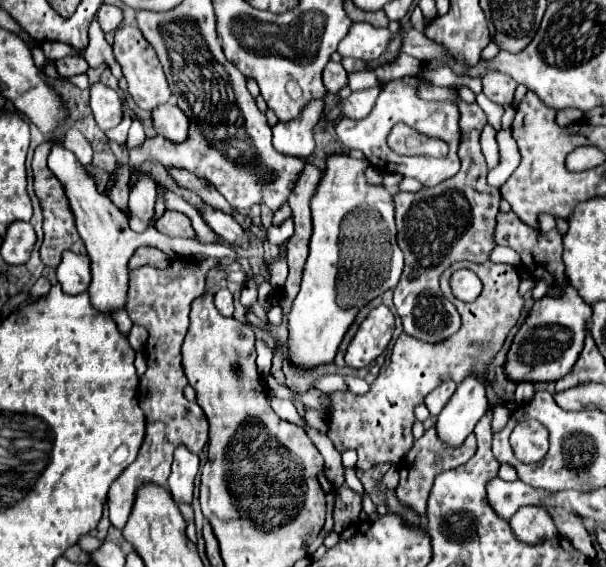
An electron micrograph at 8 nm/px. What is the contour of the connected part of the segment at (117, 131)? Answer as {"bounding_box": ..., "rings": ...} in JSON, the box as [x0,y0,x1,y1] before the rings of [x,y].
{"bounding_box":[105,99,132,144],"rings":[[[125,99],[123,103],[123,110],[124,110],[124,118],[122,122],[116,128],[113,128],[105,132],[106,137],[109,140],[115,141],[120,144],[126,143],[128,131],[132,125],[127,99]]]}

